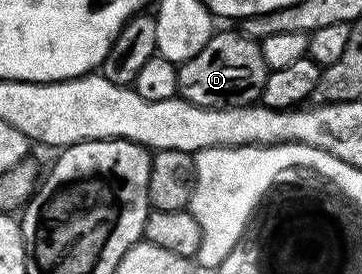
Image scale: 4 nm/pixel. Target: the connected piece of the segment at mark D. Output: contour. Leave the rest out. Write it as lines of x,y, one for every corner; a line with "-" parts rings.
216,30
201,53
178,64
178,98
198,107
241,107
254,104
262,96
269,74
262,46
235,31

